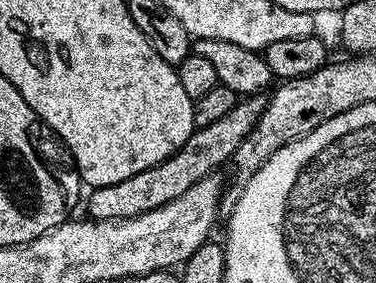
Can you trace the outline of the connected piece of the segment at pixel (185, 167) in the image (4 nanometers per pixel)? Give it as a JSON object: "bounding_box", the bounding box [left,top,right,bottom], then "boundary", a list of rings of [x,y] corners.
{"bounding_box":[86,94,267,220],"boundary":[[[263,94],[236,99],[229,114],[223,115],[220,120],[209,126],[196,128],[194,134],[185,142],[185,146],[165,158],[165,162],[149,166],[149,170],[141,170],[141,174],[133,174],[133,178],[113,182],[113,186],[90,189],[91,197],[87,200],[86,215],[92,220],[128,220],[149,210],[157,210],[157,206],[165,206],[165,202],[173,202],[173,198],[181,198],[181,194],[185,194],[189,186],[201,182],[201,178],[218,173],[219,167],[234,157],[237,146],[241,146],[249,130],[257,126],[257,118],[261,118],[266,105],[267,96]]]}

